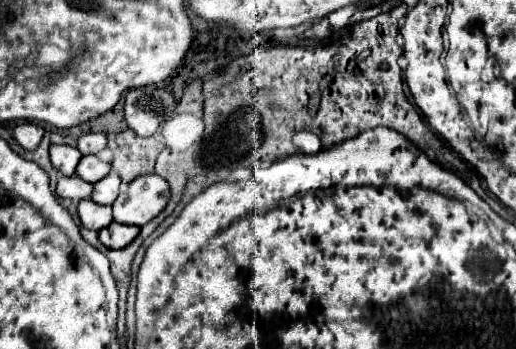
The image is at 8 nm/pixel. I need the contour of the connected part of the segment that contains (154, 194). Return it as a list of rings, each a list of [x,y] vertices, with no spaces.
[[[157,174],[141,176],[127,186],[113,202],[113,218],[121,224],[145,226],[169,200],[169,184]]]

